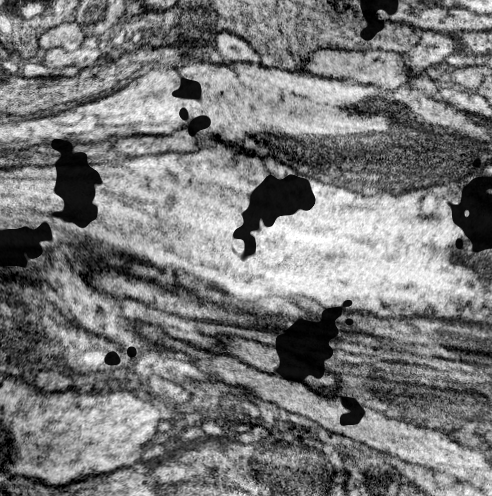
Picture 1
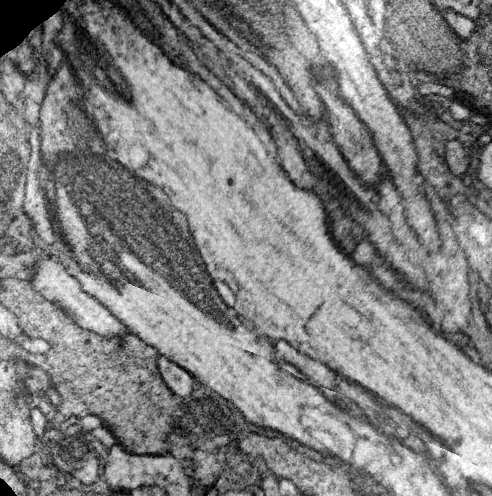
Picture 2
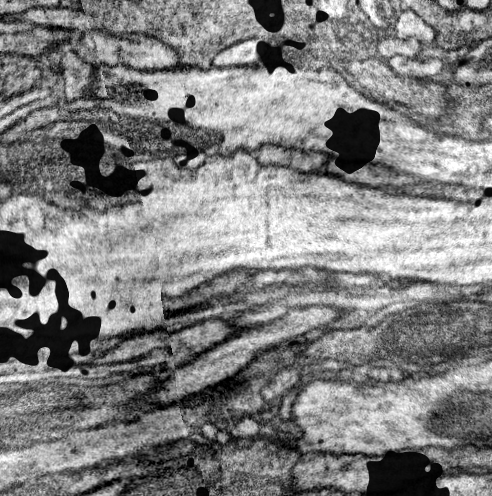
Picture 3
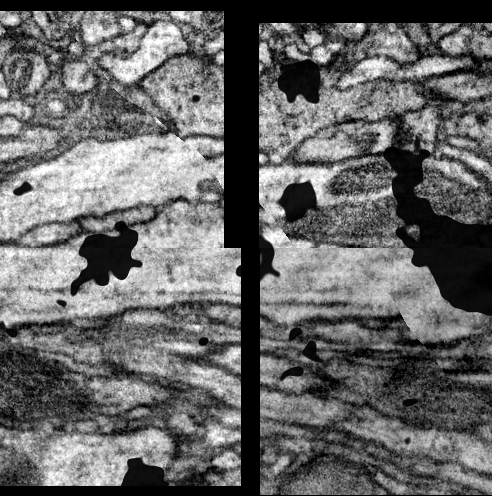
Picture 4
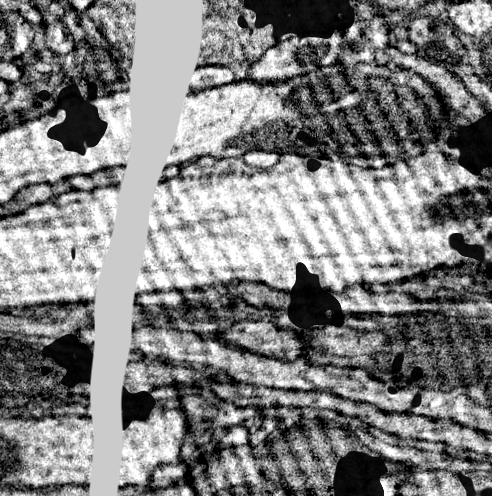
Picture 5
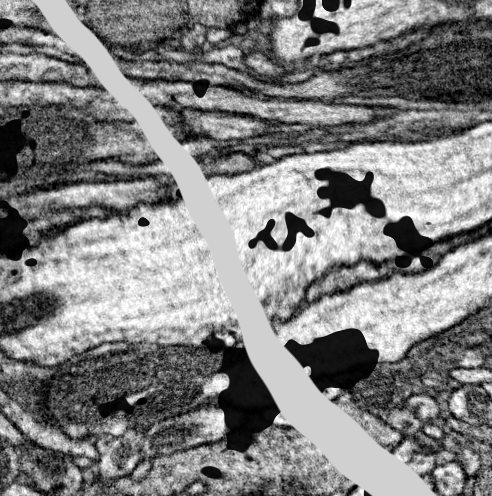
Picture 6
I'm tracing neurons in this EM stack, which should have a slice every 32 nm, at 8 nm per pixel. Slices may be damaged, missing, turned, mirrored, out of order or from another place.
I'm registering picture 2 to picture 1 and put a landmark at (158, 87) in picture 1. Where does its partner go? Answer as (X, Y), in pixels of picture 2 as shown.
(251, 400)

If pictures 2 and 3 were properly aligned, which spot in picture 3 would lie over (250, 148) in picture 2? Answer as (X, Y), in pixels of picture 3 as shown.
(115, 322)

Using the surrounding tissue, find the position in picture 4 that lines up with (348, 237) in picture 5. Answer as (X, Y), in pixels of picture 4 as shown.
(350, 272)

